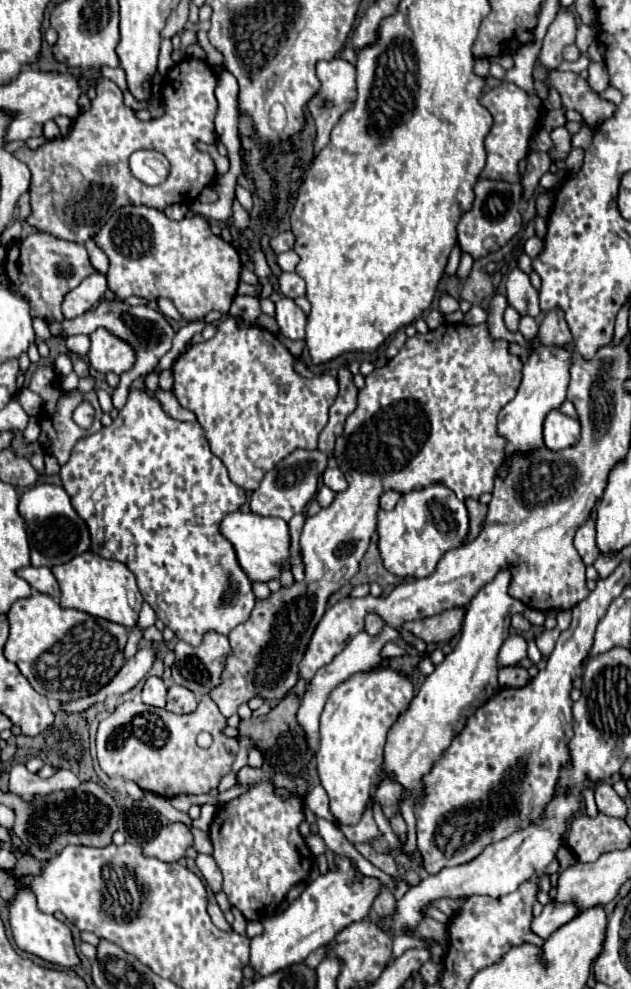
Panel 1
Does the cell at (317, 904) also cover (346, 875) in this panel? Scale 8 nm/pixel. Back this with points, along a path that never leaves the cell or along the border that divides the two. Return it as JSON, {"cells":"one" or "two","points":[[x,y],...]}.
{"cells":"one","points":[[339,886]]}

